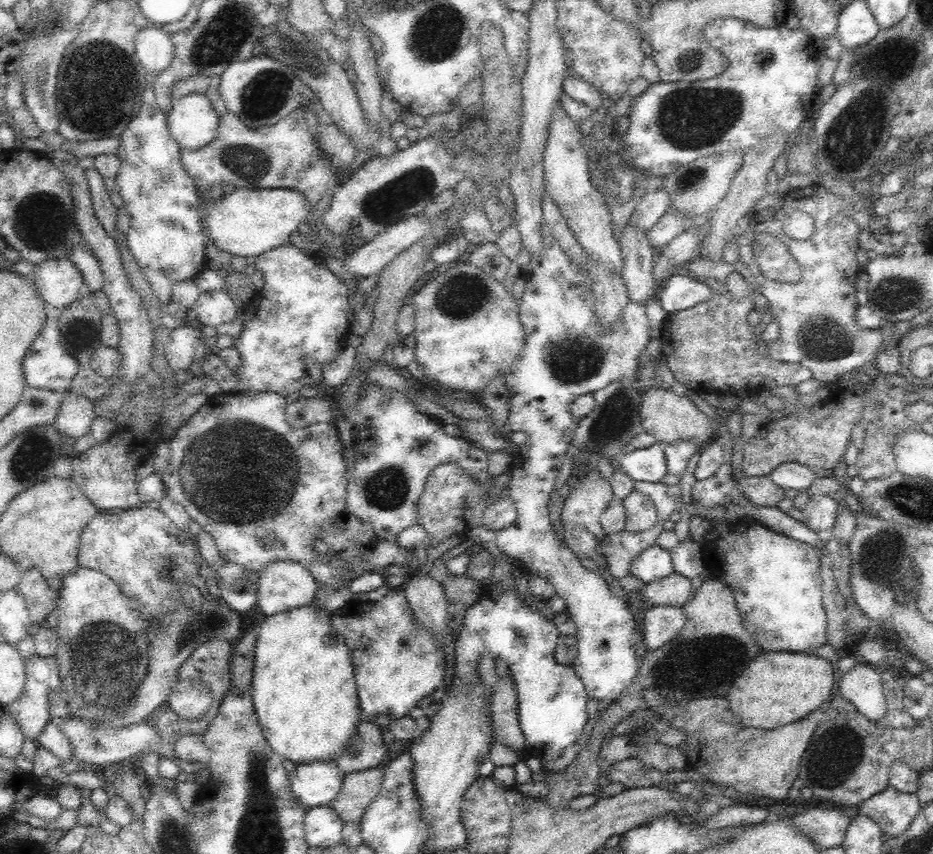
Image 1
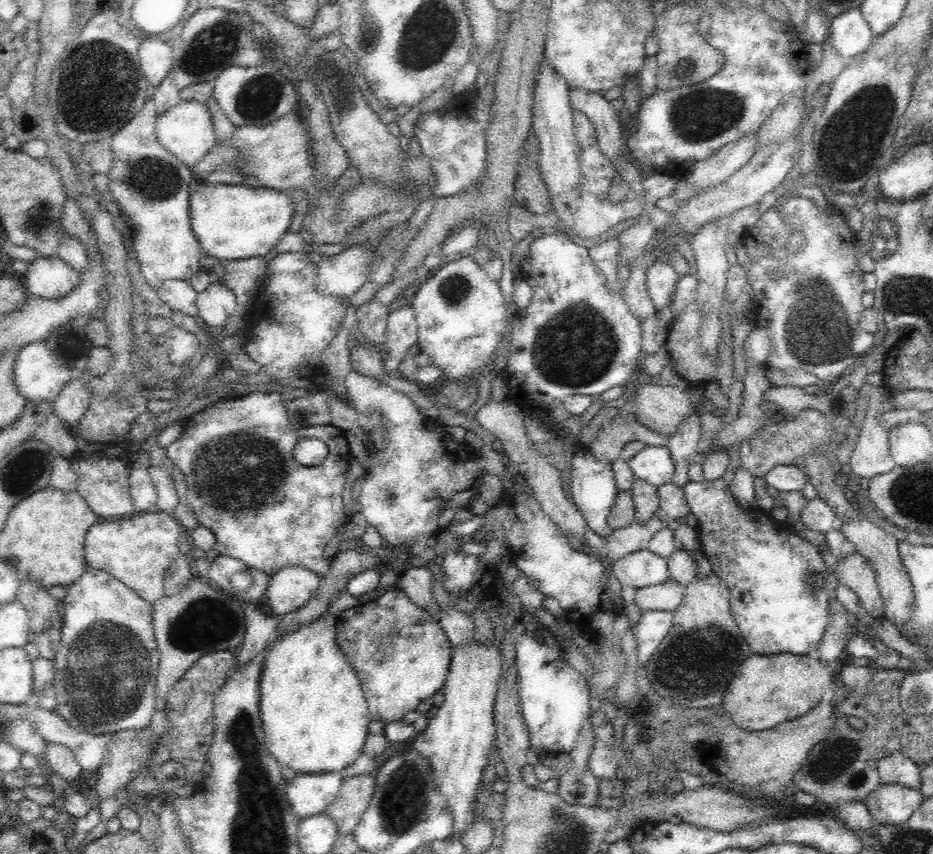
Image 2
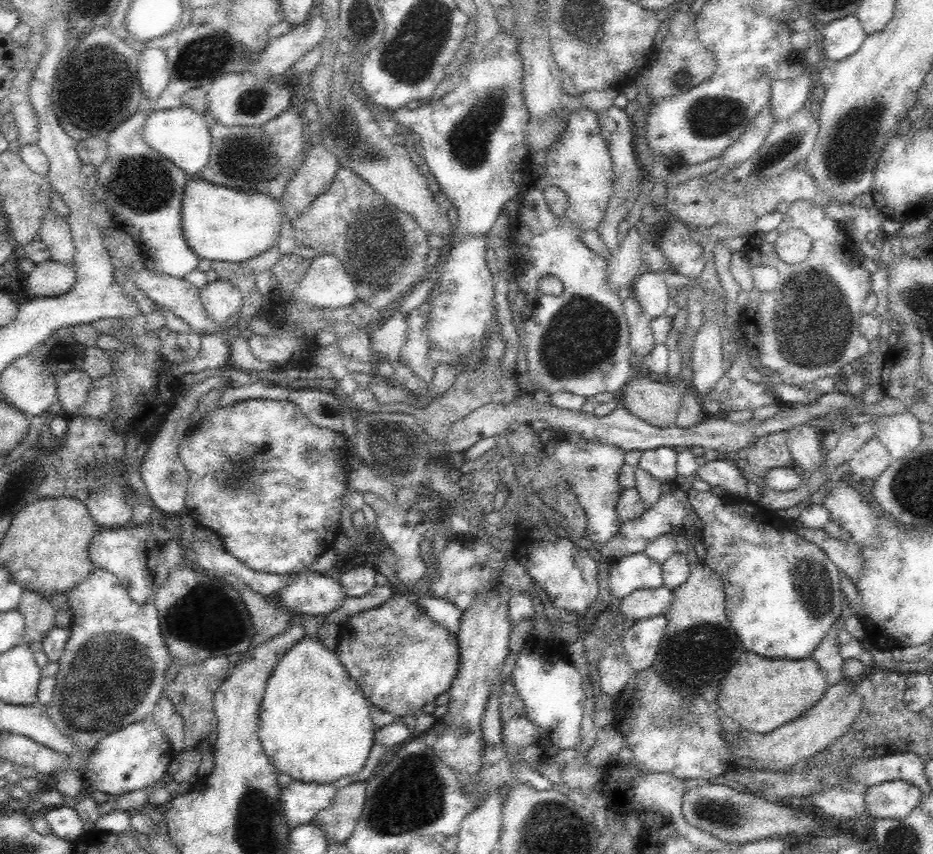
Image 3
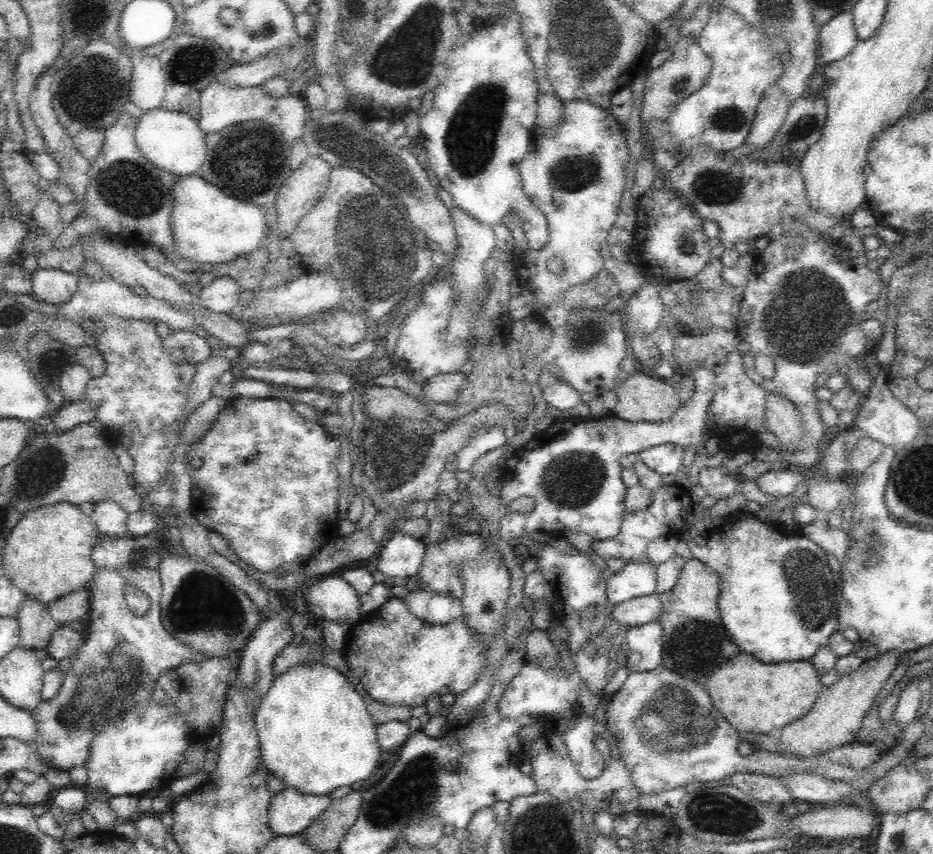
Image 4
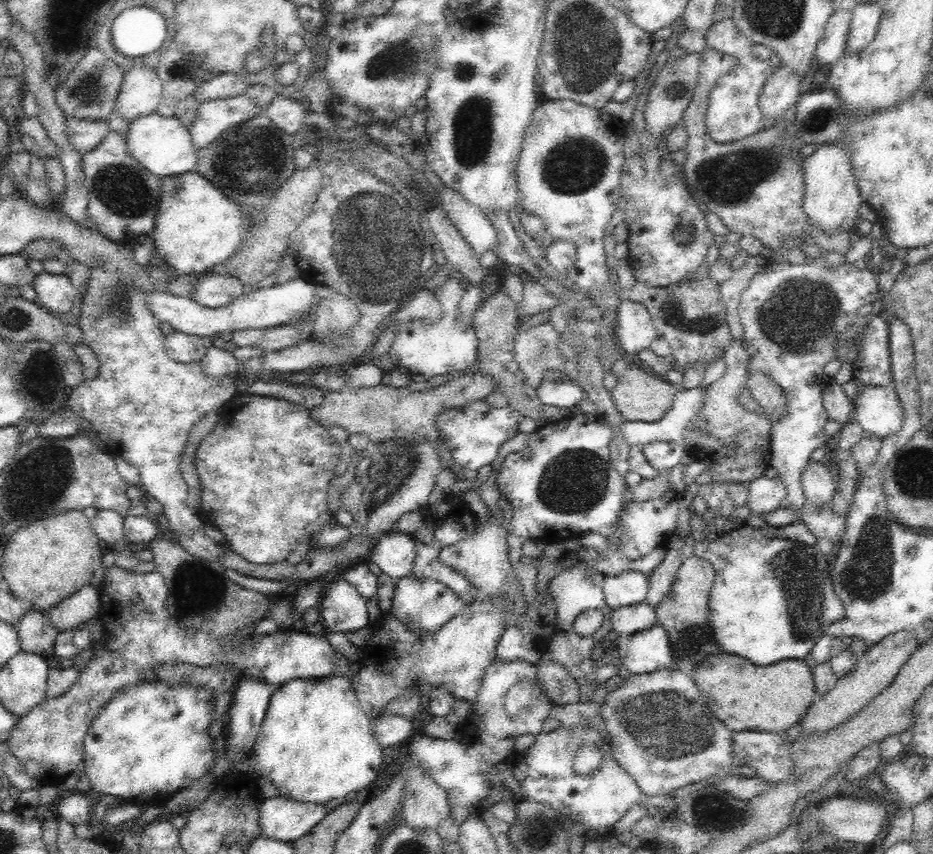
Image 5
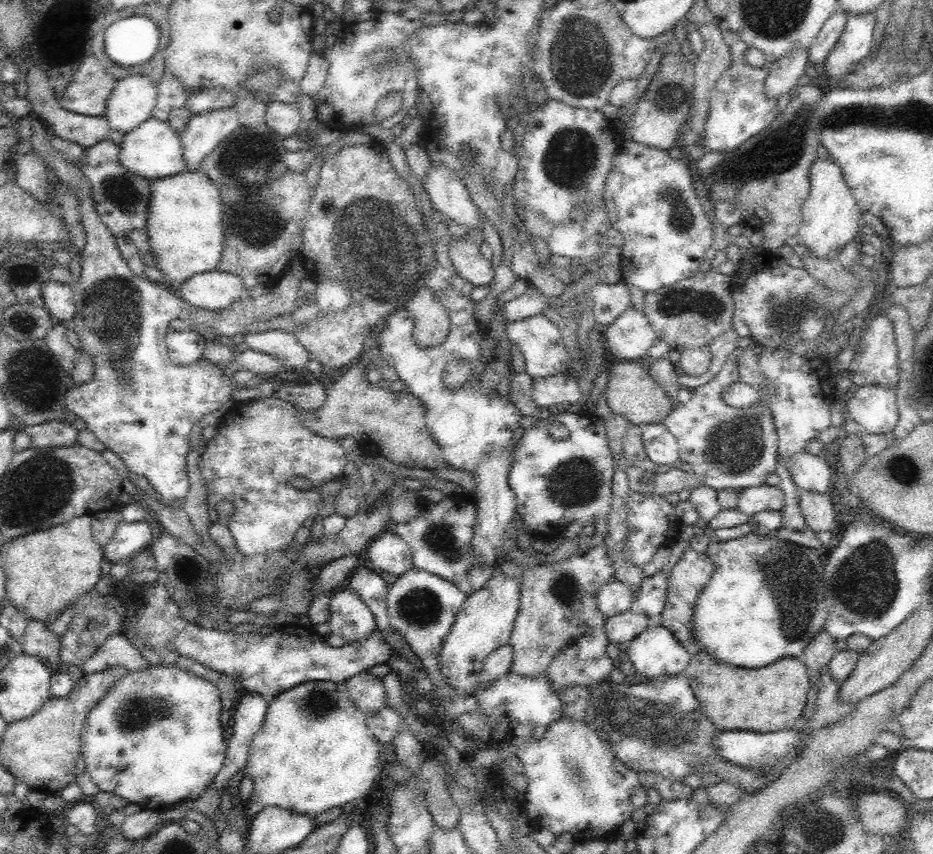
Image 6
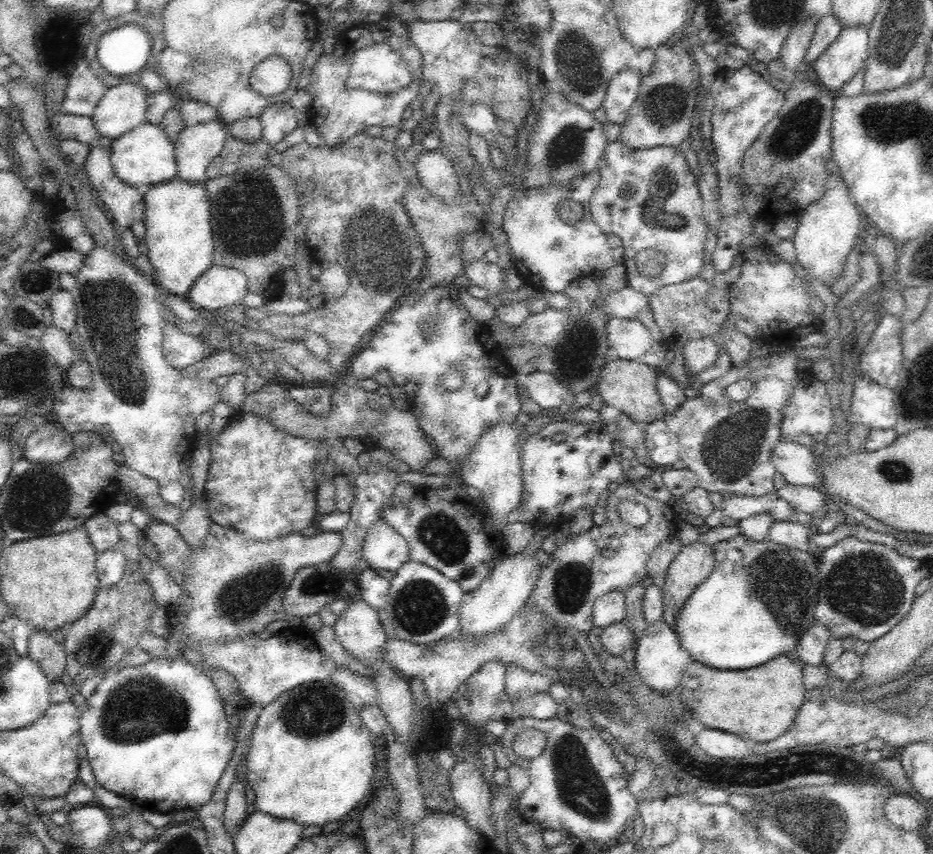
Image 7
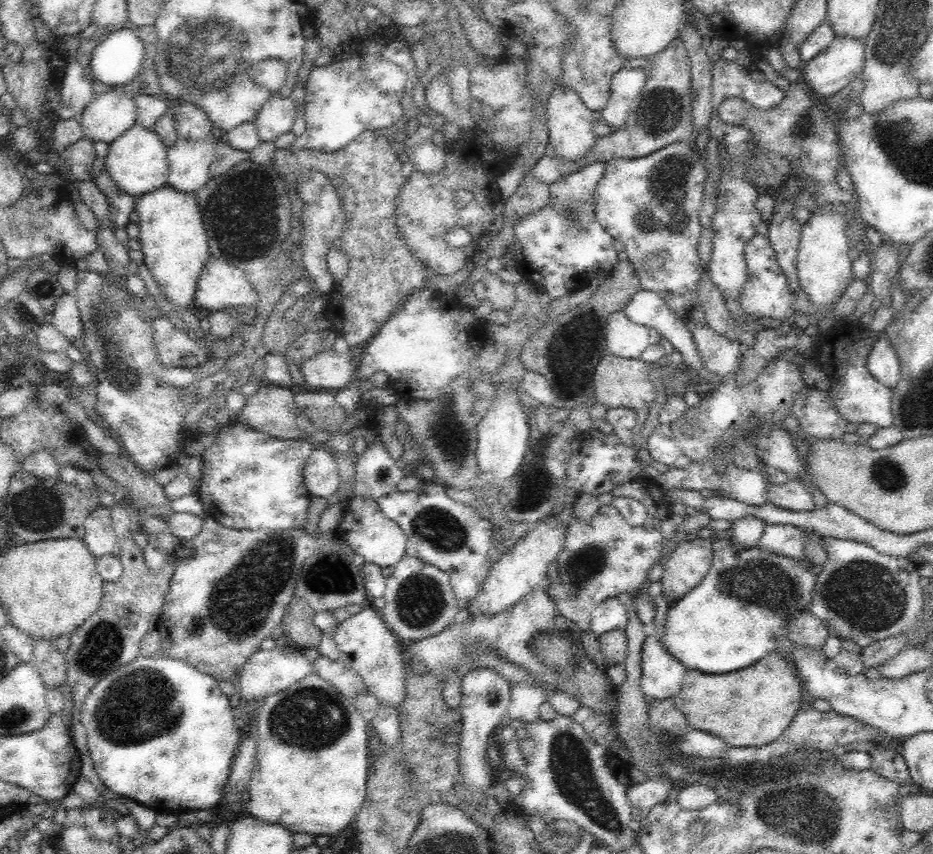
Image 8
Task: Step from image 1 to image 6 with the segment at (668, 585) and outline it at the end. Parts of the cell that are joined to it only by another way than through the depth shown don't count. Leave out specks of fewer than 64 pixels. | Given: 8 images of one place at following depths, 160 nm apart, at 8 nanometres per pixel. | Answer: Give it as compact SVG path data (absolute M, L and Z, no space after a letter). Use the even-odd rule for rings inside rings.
M631 610L614 614L614 616L605 620L607 637L616 645L634 640L638 634L648 628L648 619L645 614L632 612Z

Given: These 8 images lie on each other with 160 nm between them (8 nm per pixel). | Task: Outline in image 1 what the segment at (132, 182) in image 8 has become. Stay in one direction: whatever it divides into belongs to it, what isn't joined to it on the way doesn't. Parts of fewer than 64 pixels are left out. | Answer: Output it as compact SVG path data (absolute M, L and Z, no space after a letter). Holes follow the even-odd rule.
M187 94L173 102L167 125L181 148L198 150L216 138L220 118L205 94Z

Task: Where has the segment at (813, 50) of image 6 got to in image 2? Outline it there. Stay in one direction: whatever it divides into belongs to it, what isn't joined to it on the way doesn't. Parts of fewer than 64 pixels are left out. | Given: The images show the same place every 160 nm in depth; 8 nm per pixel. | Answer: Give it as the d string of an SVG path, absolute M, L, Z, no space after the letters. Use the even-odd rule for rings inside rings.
M859 6L856 10L848 10L848 12L838 14L838 16L832 18L832 23L829 26L829 35L834 48L836 48L842 56L852 56L853 58L859 57L868 46L870 46L874 38L872 29L868 22L866 22Z

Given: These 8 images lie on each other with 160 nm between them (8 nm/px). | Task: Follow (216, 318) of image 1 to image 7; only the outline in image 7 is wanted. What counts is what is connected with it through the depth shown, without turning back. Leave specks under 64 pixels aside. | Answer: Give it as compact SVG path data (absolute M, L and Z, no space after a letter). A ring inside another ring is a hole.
M212 266L199 276L188 290L188 298L206 310L230 310L243 303L248 281L240 270L227 266Z

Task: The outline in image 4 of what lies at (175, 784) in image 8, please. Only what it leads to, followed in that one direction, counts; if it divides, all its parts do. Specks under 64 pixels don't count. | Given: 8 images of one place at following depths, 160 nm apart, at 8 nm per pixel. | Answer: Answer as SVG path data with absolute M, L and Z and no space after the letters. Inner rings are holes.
M151 698L132 707L120 718L105 725L91 740L87 758L87 783L92 790L114 796L140 795L150 790L163 790L174 778L188 748L184 715L170 703L154 702Z

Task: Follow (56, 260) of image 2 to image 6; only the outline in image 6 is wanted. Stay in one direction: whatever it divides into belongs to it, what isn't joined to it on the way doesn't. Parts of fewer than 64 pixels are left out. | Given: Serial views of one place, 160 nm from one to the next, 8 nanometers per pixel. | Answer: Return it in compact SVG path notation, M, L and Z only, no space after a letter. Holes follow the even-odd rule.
M54 280L46 281L42 286L43 307L57 323L73 320L76 306L73 303L74 287Z

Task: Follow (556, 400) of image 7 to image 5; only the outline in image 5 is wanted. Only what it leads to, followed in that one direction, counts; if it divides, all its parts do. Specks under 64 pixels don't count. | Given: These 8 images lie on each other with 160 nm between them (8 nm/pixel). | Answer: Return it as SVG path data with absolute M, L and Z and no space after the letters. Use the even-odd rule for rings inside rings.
M544 380L540 384L537 396L544 404L568 409L575 408L580 400L587 398L586 392L574 382L550 382L550 380Z

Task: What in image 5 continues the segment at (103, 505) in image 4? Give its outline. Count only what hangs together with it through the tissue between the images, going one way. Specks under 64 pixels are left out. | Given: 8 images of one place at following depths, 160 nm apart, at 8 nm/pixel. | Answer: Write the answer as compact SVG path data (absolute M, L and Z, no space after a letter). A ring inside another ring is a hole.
M98 510L97 514L89 519L94 532L100 540L104 540L113 548L126 549L129 542L124 536L124 517L114 510Z

